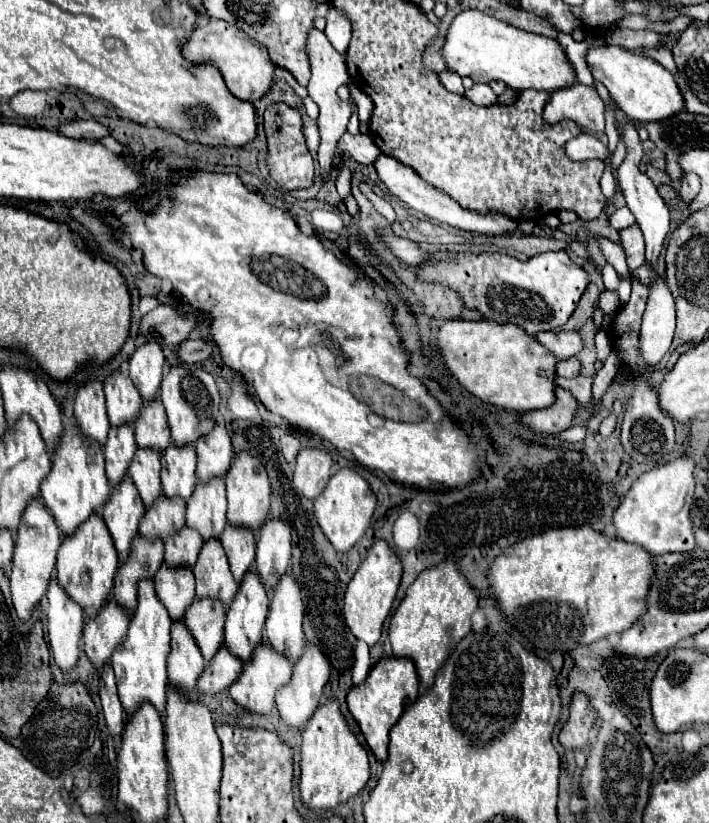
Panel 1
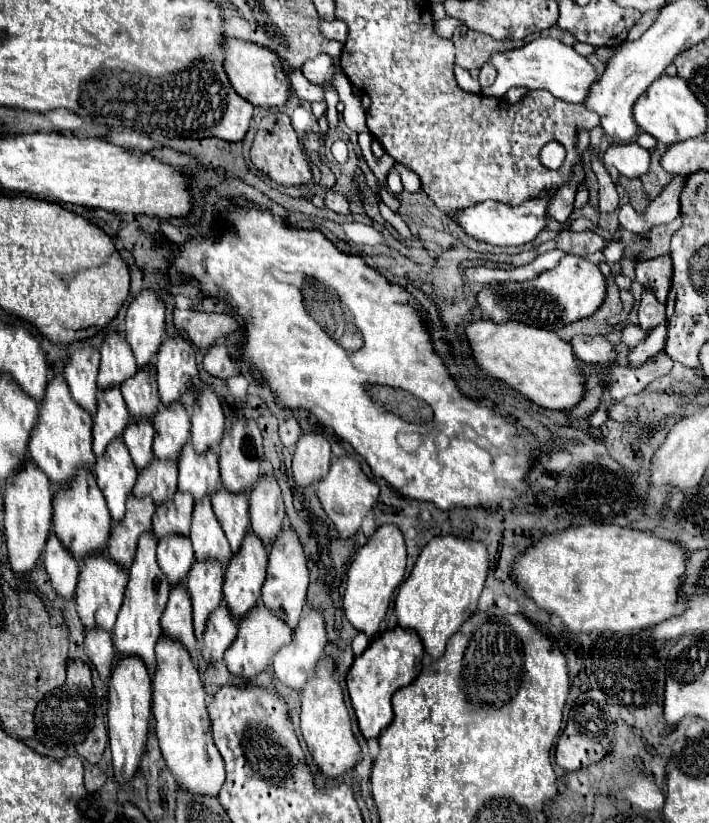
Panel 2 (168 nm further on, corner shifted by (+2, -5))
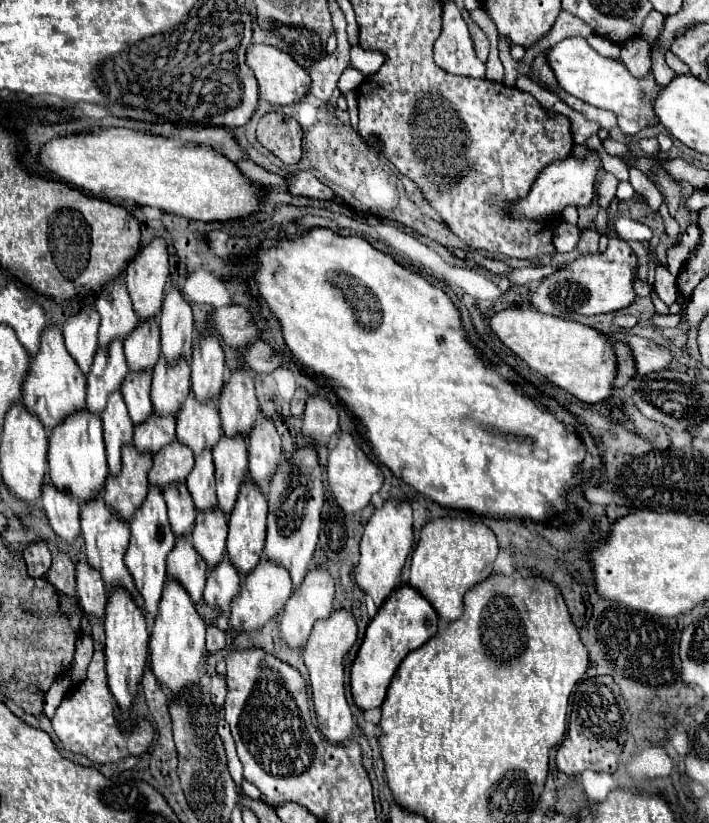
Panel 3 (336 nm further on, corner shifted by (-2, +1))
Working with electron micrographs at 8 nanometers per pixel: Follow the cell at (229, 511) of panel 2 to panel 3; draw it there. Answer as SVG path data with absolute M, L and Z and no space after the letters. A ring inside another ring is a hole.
M222 435L222 441L218 441L218 449L214 449L214 465L216 465L216 495L218 495L218 505L224 511L226 517L232 515L232 509L236 507L240 487L246 481L248 475L248 449L246 441L226 441Z

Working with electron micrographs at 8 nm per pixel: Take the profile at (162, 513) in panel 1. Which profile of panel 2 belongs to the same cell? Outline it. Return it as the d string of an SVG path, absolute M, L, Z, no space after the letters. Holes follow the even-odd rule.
M154 459L146 471L138 471L136 485L134 485L134 495L144 497L150 495L156 505L168 501L174 491L176 491L176 481L178 481L178 471L174 463L162 463L162 459Z

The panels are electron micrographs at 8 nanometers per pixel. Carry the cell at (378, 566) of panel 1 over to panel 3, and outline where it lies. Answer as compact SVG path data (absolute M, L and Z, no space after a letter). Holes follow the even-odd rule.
M390 499L382 509L374 511L370 521L366 523L362 541L360 541L360 561L352 571L352 581L374 599L376 607L380 607L388 595L396 589L398 577L406 563L408 553L412 551L414 535L412 535L412 509L408 501Z

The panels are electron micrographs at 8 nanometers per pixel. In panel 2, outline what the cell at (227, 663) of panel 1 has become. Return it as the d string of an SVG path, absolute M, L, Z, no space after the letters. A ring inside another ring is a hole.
M226 603L210 615L210 623L206 623L204 639L202 639L202 655L210 661L220 661L224 657L224 651L234 641L238 633L238 621L230 615L230 609Z

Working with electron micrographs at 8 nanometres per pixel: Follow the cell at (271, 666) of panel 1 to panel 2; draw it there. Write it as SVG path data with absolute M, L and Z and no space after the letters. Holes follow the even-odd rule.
M258 603L254 607L254 611L250 611L250 615L244 615L240 619L240 623L238 623L238 635L236 635L234 643L226 649L224 659L228 663L230 673L234 673L234 675L244 677L244 679L250 681L254 675L258 675L260 671L264 671L272 663L276 651L282 645L290 643L290 637L292 637L292 629L286 625L286 621L282 619L282 615L278 615L274 611L268 611L268 607L264 603Z

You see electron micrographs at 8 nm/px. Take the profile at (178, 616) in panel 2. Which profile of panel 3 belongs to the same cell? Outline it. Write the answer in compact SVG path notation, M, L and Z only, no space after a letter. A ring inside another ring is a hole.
M176 541L174 553L170 553L166 575L186 589L194 605L202 601L206 585L206 565L202 565L202 557L194 553L190 541L186 541L186 545L182 545L182 541Z

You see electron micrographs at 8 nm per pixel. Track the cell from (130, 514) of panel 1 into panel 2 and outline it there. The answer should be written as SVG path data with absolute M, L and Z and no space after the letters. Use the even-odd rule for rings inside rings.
M122 439L110 443L110 447L106 447L106 455L96 459L94 473L106 497L112 519L120 521L126 511L126 497L136 481L136 467Z

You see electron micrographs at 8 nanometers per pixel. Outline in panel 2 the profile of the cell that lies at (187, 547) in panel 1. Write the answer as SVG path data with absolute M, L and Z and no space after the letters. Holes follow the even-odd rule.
M180 491L178 495L174 495L174 503L170 503L170 507L156 507L152 527L158 539L170 533L188 535L190 521L192 521L192 509L194 509L194 499L190 499L190 495L180 493Z

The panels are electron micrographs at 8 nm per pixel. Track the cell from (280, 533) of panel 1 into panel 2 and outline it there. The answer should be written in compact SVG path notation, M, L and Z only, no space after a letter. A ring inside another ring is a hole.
M262 475L262 479L258 479L258 487L250 491L248 503L252 529L262 539L262 543L270 547L278 537L286 517L278 479L274 475Z

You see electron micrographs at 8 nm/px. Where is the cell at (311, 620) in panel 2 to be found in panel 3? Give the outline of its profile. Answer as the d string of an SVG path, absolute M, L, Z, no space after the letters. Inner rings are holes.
M312 569L306 575L306 581L298 591L292 593L290 601L286 603L284 615L280 617L280 637L286 643L288 649L304 649L308 643L308 637L314 629L314 623L320 619L328 619L332 615L332 597L334 597L334 581L324 569Z

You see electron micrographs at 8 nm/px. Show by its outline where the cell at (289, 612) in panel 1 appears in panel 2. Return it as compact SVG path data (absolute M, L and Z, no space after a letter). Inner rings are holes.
M288 525L282 527L278 533L276 541L270 545L268 551L268 569L266 569L266 581L262 585L262 601L266 607L272 611L282 611L286 623L294 629L298 625L300 613L304 609L304 599L306 599L306 589L308 589L308 565L306 565L306 555L302 549L302 543L298 539L298 533Z

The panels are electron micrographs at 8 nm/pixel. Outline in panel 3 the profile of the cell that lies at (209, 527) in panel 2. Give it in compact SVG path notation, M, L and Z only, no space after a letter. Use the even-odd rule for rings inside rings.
M202 453L202 457L196 457L194 473L190 473L190 481L186 481L186 487L192 495L194 507L198 513L216 509L216 489L214 489L214 463L212 453Z

